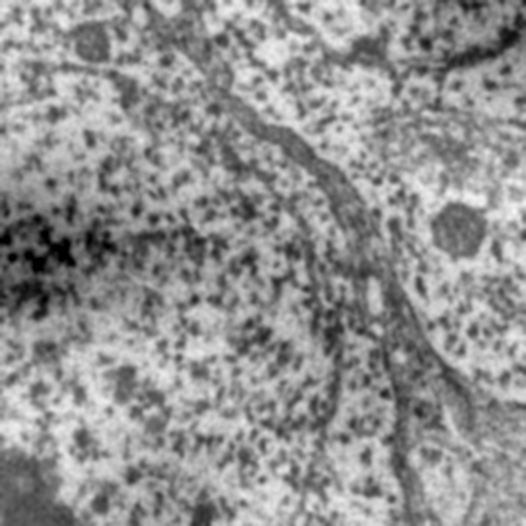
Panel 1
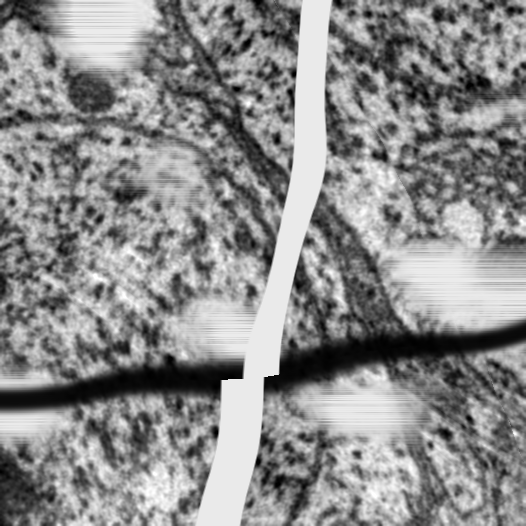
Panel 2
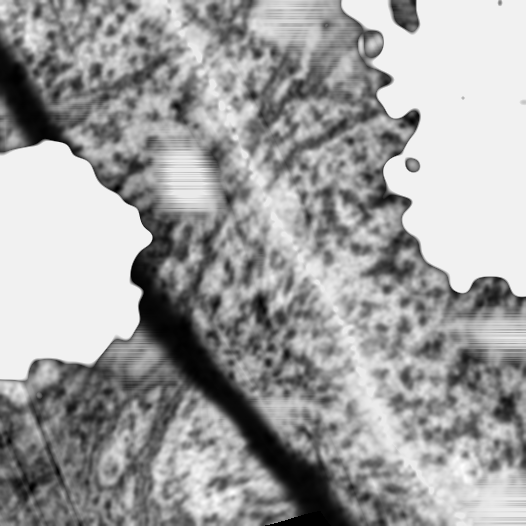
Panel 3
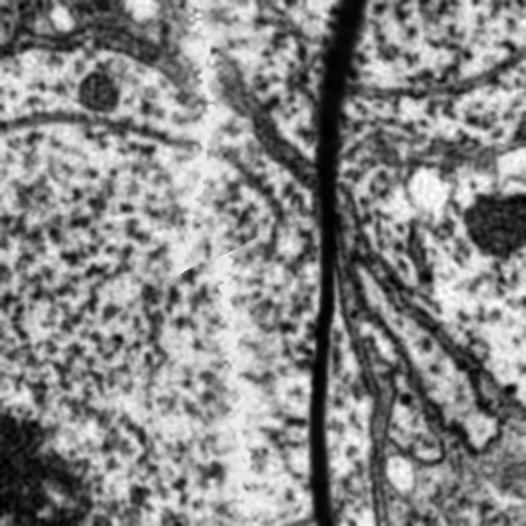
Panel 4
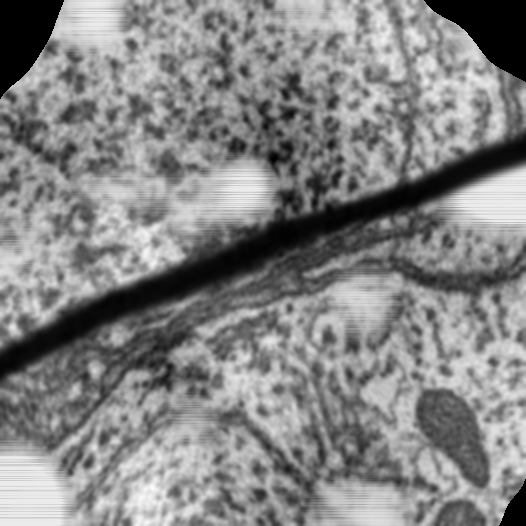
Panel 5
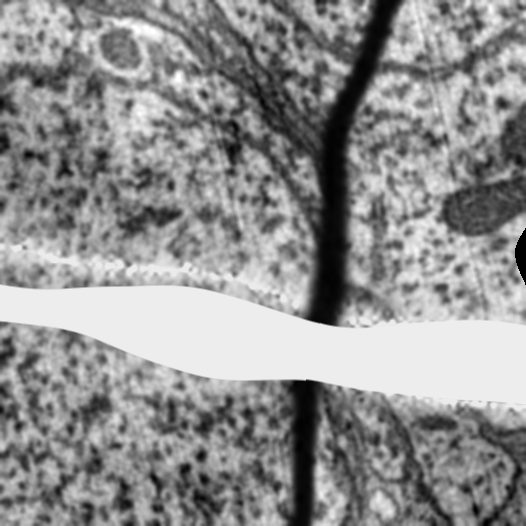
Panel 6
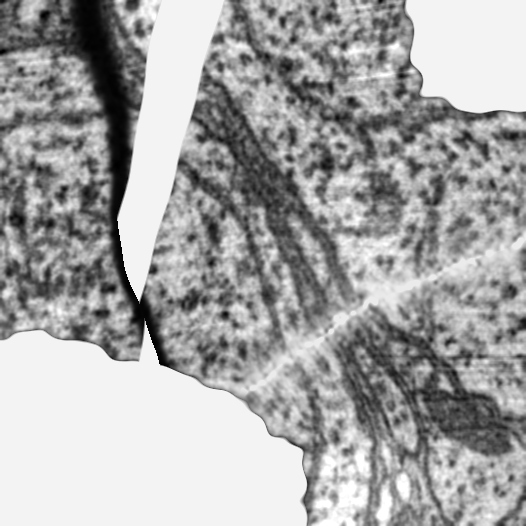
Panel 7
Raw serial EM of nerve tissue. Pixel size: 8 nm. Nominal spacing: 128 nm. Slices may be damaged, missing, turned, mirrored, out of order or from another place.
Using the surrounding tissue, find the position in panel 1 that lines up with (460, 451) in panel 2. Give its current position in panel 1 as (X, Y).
(446, 460)

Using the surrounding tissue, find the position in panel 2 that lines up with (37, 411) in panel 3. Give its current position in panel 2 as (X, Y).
(520, 394)

